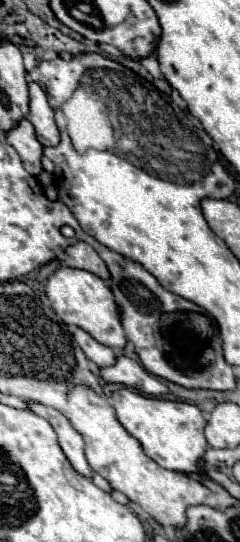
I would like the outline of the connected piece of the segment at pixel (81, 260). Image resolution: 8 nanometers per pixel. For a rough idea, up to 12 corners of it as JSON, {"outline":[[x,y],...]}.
{"outline":[[85,242],[65,250],[65,264],[101,276],[111,274],[99,254]]}

